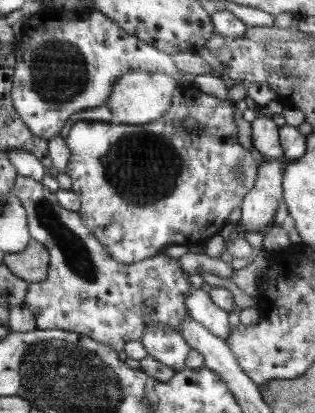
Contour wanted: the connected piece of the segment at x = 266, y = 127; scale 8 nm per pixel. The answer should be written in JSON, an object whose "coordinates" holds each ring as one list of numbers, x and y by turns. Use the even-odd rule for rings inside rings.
{"coordinates":[[258,110,251,121,251,145,265,159,279,159,284,155,283,147,277,141,277,125,267,119,263,110]]}

